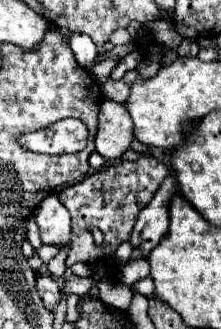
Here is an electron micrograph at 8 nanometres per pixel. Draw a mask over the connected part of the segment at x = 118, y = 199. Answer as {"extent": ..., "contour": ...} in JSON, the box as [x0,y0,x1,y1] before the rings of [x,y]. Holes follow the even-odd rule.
{"extent":[59,155,169,267],"contour":[[[141,155],[137,161],[117,161],[105,165],[83,181],[65,187],[59,193],[61,203],[71,213],[73,223],[73,239],[63,247],[67,253],[67,267],[73,263],[95,263],[101,259],[105,263],[115,247],[129,239],[129,233],[135,225],[139,211],[153,199],[153,193],[159,189],[161,181],[169,175],[169,169],[157,161],[153,155]],[[91,227],[101,229],[103,243],[95,245]]]}

